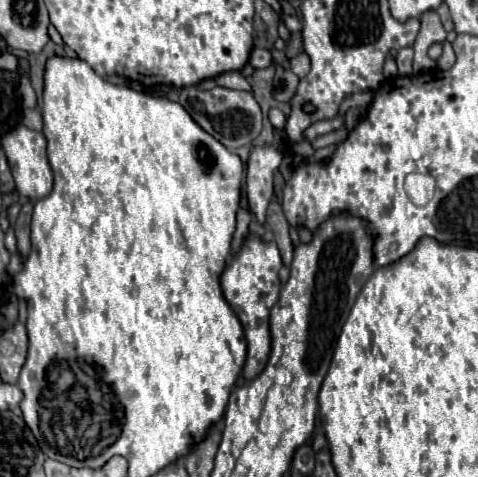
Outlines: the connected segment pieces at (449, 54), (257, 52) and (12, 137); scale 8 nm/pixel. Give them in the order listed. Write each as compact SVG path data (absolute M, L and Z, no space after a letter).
M444 42L444 52L442 52L442 56L438 58L438 66L440 66L440 70L448 70L452 64L454 64L454 50L452 50L452 44L450 42Z
M254 48L250 54L250 64L254 68L266 68L270 64L270 50L264 48Z
M22 124L16 126L12 132L8 132L2 138L2 148L8 156L8 164L10 164L14 182L16 182L16 190L18 190L20 196L26 196L30 200L44 198L52 192L52 170L50 170L50 164L48 164L48 158L46 158L46 144L48 142L46 142L42 132L30 130Z

